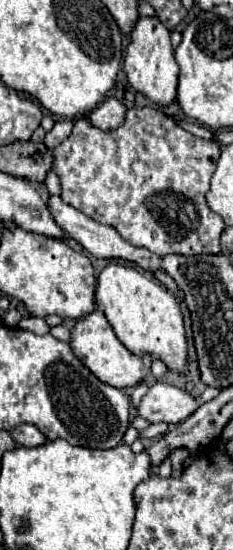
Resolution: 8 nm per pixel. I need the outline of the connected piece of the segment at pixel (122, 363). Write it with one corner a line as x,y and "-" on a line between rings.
94,311
90,313
88,317
80,319
74,329
72,329
72,341
70,341
70,347
74,349
74,355
102,381
102,383
108,383
112,387
118,387
118,389
124,389
124,387
134,387
138,385
146,373
150,371
150,363
152,363
152,355
134,355
130,353
116,337
112,325
108,323
106,315
102,311

